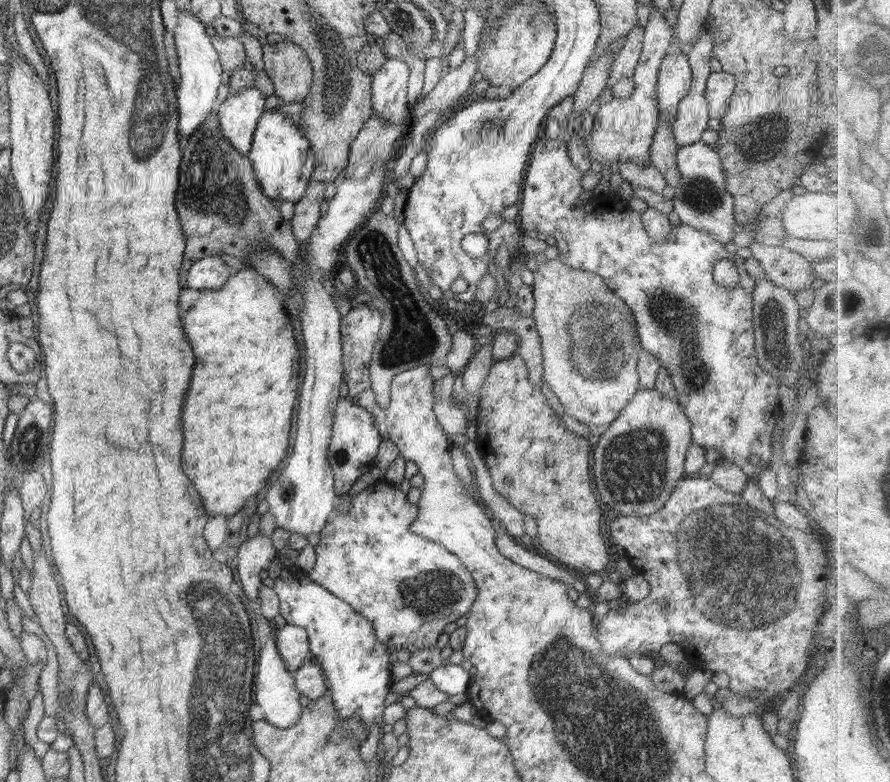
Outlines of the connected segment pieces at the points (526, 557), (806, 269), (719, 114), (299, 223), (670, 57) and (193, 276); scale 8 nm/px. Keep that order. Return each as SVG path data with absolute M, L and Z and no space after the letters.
M496 524L494 532L496 533L496 539L494 539L496 548L500 550L502 556L506 556L511 562L516 562L518 566L560 582L567 588L574 587L579 593L585 593L589 589L583 577L573 575L563 567L556 566L552 560L548 560L544 556L538 556L535 549L528 545L526 541L510 537L502 526Z
M759 242L749 244L752 251L752 257L758 259L758 262L765 270L766 278L774 284L787 288L794 295L801 290L815 287L816 278L812 265L806 258L788 252L780 246L766 246Z
M728 72L710 74L705 86L710 119L722 119L726 115L736 85L734 76Z
M313 182L305 195L295 203L294 217L289 221L294 236L300 243L310 238L320 218L320 203L324 197L325 184Z
M681 51L667 54L662 60L657 78L659 114L673 124L678 104L690 92L692 86L692 70L687 55Z
M220 255L193 261L187 275L187 286L191 289L221 290L231 277L229 267Z

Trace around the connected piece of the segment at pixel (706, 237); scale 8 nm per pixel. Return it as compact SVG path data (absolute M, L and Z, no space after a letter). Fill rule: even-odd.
M542 137L537 139L533 149L529 156L529 162L524 174L524 181L522 186L522 198L520 198L520 212L519 220L522 230L536 230L542 232L547 236L553 236L556 238L556 246L558 246L558 260L567 264L572 269L585 270L601 276L604 282L608 285L608 288L621 298L626 306L630 307L633 312L635 325L637 326L637 334L641 344L641 349L647 350L650 354L654 355L654 358L666 368L672 379L673 387L677 395L675 400L681 404L684 414L688 417L691 424L691 439L694 444L704 447L705 449L717 448L721 453L721 459L732 461L735 465L741 466L741 469L750 477L754 472L757 472L758 467L766 466L772 458L772 446L771 446L771 434L774 432L776 426L776 420L782 416L783 412L780 407L780 396L778 395L778 388L780 388L781 381L775 376L772 376L768 371L764 370L759 364L757 356L755 355L755 335L753 328L753 290L757 279L748 274L745 267L745 260L736 253L729 252L721 242L714 240L712 235L696 230L687 224L680 223L674 225L668 233L667 239L663 243L657 243L646 232L643 222L641 221L641 214L638 211L633 210L624 200L613 198L612 202L615 203L615 207L609 208L609 210L596 210L600 206L596 206L595 203L586 203L578 206L578 198L582 194L582 172L578 170L578 167L571 161L570 155L567 151L567 142L563 140L550 140L549 138ZM722 259L731 260L738 268L740 280L739 284L735 288L723 288L714 282L713 268L715 262Z

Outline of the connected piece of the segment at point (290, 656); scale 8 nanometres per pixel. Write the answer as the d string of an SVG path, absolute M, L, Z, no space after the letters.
M285 625L275 629L275 643L278 653L290 671L301 668L310 658L307 632L301 626Z

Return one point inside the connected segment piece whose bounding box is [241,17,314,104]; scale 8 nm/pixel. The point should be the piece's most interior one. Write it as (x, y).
(288, 67)

